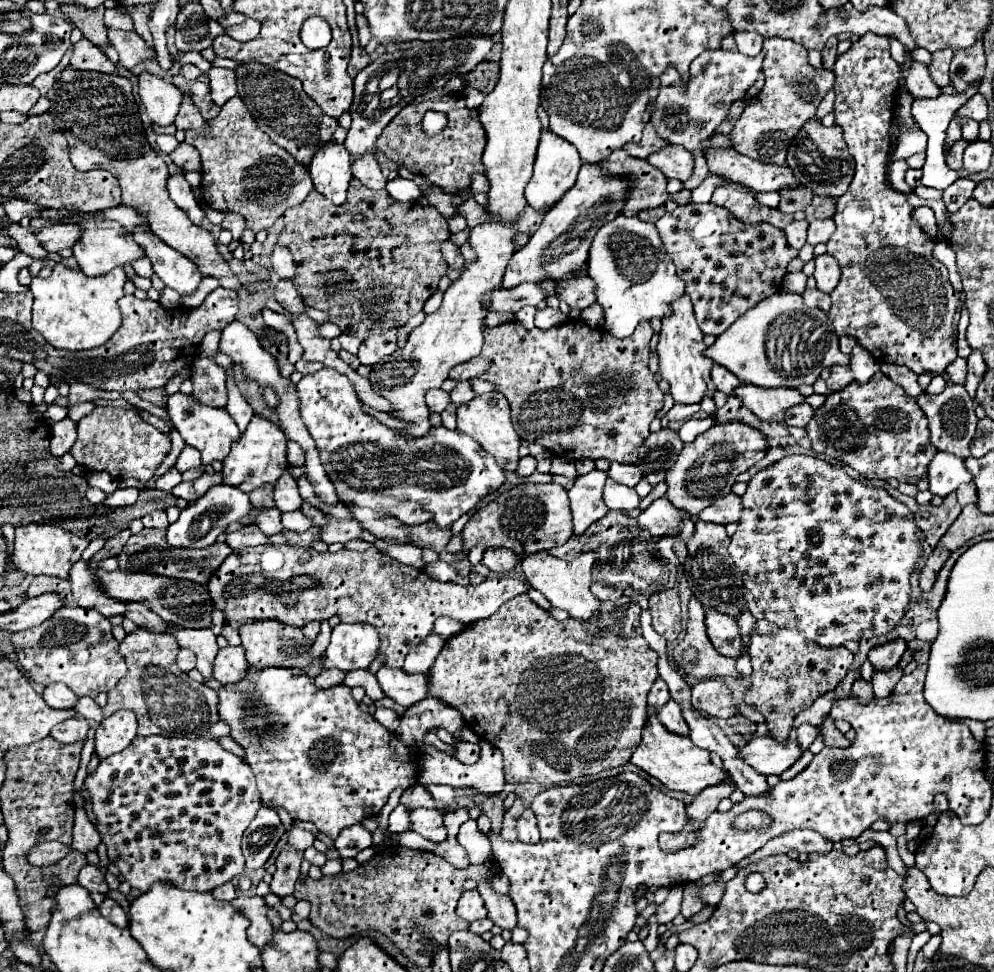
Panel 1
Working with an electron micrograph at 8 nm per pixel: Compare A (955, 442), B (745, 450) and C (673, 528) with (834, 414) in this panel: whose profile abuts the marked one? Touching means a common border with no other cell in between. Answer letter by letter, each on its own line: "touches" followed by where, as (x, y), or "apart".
A: touches (927, 424)
B: apart
C: apart

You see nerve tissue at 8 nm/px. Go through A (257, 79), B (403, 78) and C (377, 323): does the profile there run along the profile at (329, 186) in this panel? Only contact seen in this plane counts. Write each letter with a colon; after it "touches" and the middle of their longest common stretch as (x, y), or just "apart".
A: touches (317, 151)
B: touches (347, 150)
C: touches (331, 200)

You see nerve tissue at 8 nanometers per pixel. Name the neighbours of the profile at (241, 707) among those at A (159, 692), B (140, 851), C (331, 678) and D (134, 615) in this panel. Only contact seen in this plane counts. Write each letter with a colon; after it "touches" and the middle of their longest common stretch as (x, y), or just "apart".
A: touches (219, 715)
B: touches (255, 780)
C: touches (325, 688)
D: apart

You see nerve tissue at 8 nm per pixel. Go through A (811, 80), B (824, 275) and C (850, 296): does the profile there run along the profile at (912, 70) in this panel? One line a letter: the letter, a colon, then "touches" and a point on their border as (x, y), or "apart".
A: apart
B: apart
C: touches (901, 74)

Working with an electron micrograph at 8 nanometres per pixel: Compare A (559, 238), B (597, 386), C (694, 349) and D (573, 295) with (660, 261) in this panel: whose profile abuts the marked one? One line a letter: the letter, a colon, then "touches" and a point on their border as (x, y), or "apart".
A: touches (595, 234)
B: touches (629, 335)
C: touches (668, 305)
D: touches (592, 286)

